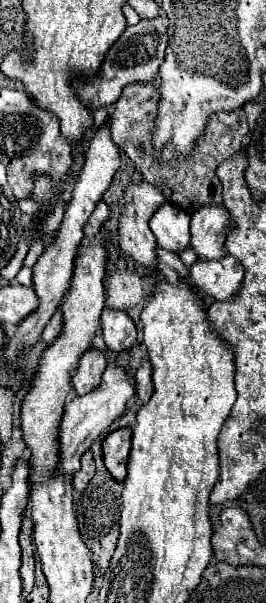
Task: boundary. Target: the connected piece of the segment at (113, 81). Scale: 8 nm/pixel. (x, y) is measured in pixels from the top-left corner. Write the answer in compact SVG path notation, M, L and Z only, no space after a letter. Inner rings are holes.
M157 16L157 18L143 18L139 24L129 26L121 38L111 46L111 50L107 52L105 60L103 60L103 68L101 68L101 76L97 76L97 80L77 80L75 82L75 90L81 96L81 100L89 106L89 108L99 108L105 106L107 102L113 102L121 96L123 86L127 84L147 84L153 82L157 78L159 66L165 60L165 48L167 48L167 20L165 16Z

